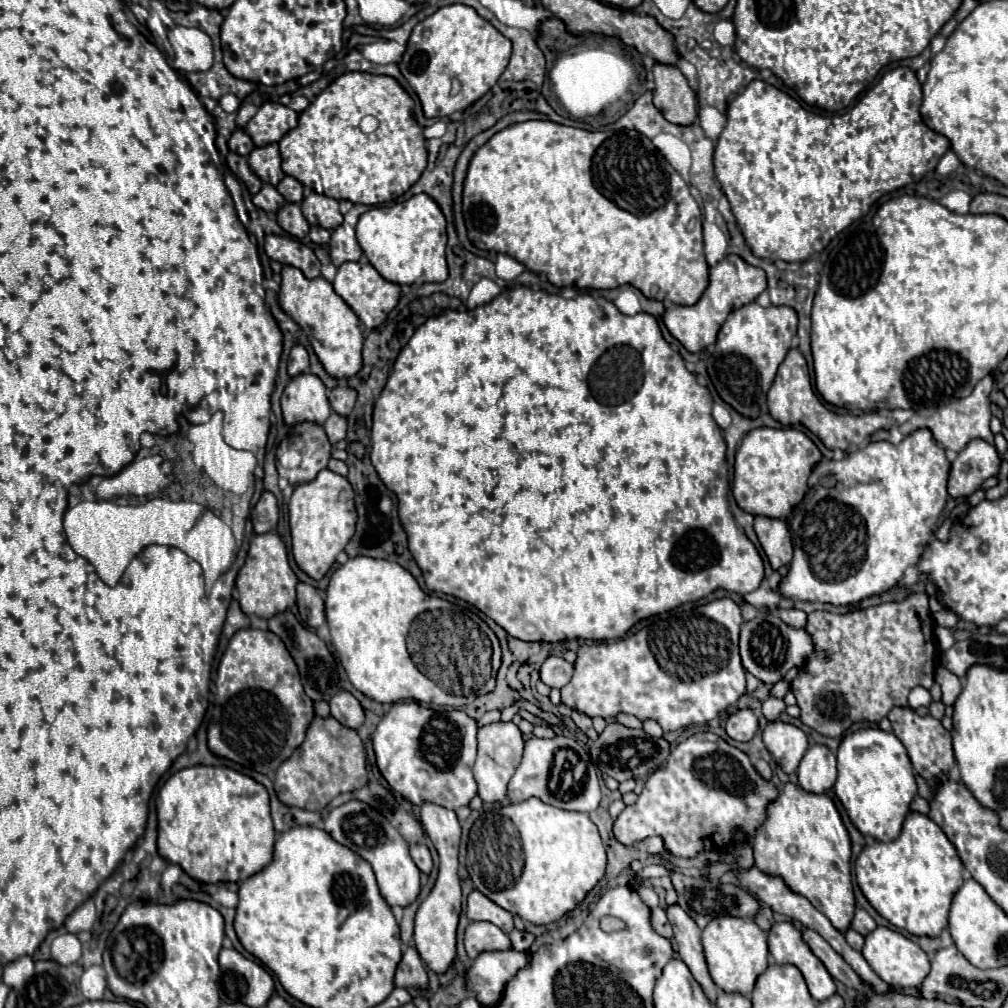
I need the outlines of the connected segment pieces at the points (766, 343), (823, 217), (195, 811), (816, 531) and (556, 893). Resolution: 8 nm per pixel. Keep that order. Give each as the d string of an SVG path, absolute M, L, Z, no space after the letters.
M758 303L744 305L732 311L722 325L716 341L716 349L708 359L708 375L722 397L734 411L746 419L756 419L768 411L766 395L772 387L772 379L786 353L792 347L796 335L796 311L790 307L760 307Z
M898 67L890 73L886 73L870 91L866 91L866 95L846 113L838 113L838 115L816 115L812 111L806 111L796 99L792 99L788 93L764 83L764 81L752 81L732 103L728 103L728 111L726 111L726 125L718 137L716 149L714 149L714 173L716 179L724 191L724 195L730 201L732 213L736 217L736 223L746 239L746 245L750 247L750 251L756 257L764 257L770 261L782 259L788 263L804 263L808 261L812 255L820 253L842 229L846 229L848 225L852 225L854 221L862 219L870 207L886 193L892 193L912 181L920 181L926 173L934 171L940 157L950 149L950 141L944 135L934 133L930 127L926 127L926 123L920 117L920 103L922 103L922 84L916 79L916 73L908 67Z
M196 765L174 773L156 797L158 851L202 883L238 883L272 861L274 827L264 785L228 767Z
M928 429L914 431L904 437L900 445L892 445L888 441L868 443L840 461L820 461L810 475L808 495L788 517L794 559L788 575L780 581L780 591L786 597L802 601L852 605L896 587L904 577L904 571L920 559L920 551L926 547L924 537L934 535L936 521L948 497L948 471L950 463L944 449L934 441Z
M532 797L518 805L512 803L502 809L488 811L474 821L468 839L466 867L474 887L482 895L488 895L496 905L504 907L512 915L520 915L532 925L550 925L576 909L576 905L580 905L592 887L604 877L606 851L596 825L586 813L564 811Z

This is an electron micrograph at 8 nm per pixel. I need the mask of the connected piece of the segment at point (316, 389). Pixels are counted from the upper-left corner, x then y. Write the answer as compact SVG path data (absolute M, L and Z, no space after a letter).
M302 373L284 389L282 415L288 427L304 421L324 425L330 413L332 409L326 399L326 387L316 375Z

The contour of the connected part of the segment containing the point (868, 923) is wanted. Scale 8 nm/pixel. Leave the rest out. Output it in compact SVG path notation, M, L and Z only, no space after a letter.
M856 907L856 915L854 915L854 921L852 921L852 929L858 931L862 937L866 937L868 933L872 933L876 929L876 923L874 923L874 919L862 907Z

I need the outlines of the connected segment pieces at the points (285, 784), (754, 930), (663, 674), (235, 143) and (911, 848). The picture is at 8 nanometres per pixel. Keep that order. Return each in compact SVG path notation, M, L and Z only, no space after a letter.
M334 717L314 721L308 727L306 741L286 759L274 775L274 791L280 803L320 813L336 795L356 791L368 783L366 751L354 729L340 725Z
M738 917L712 919L702 931L702 945L704 945L708 969L714 983L726 993L750 995L756 985L756 979L770 965L766 933L754 921L748 921L748 919L738 919Z
M716 599L700 607L678 607L624 639L582 645L574 663L574 677L562 687L562 703L588 717L602 717L606 721L614 721L618 713L634 715L640 721L652 719L664 731L706 723L718 717L726 707L734 705L746 691L746 671L742 669L738 655L740 623L740 607L732 599Z
M236 129L236 131L232 133L230 141L228 141L228 147L230 147L230 151L234 151L234 153L238 153L238 155L248 157L248 155L252 153L252 149L254 149L254 143L252 143L252 139L250 139L242 129Z
M908 813L898 839L864 847L856 859L856 881L880 917L918 937L940 937L948 927L952 895L964 883L956 847L930 817L920 813Z

